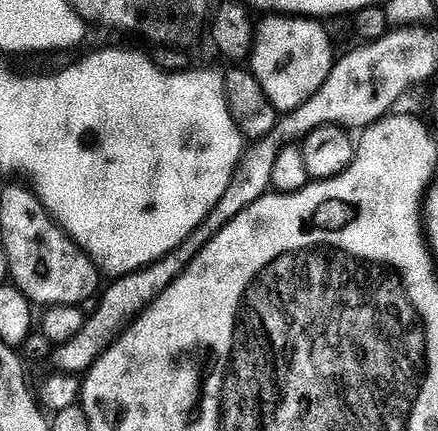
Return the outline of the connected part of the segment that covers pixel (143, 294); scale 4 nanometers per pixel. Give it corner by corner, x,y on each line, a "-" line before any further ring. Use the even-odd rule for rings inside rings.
192,235
182,245
174,248
169,255
164,255
149,267
141,271
132,271
129,275
121,275
111,280
112,284
103,288
99,296
100,304
93,315
84,320
84,327
74,337
74,341
61,343
55,348
55,370
69,373
87,373
100,356
105,355
109,347
120,338
122,332
135,320
140,312
145,311
174,280
186,270
198,257
198,253
206,246
204,235

